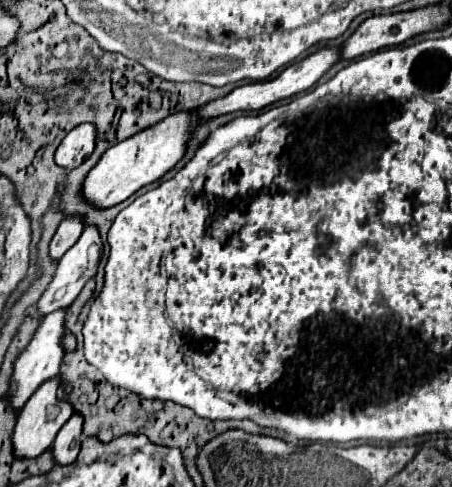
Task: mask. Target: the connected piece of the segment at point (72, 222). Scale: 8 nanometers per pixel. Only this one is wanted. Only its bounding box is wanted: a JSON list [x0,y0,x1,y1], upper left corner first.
[49,217,83,261]

